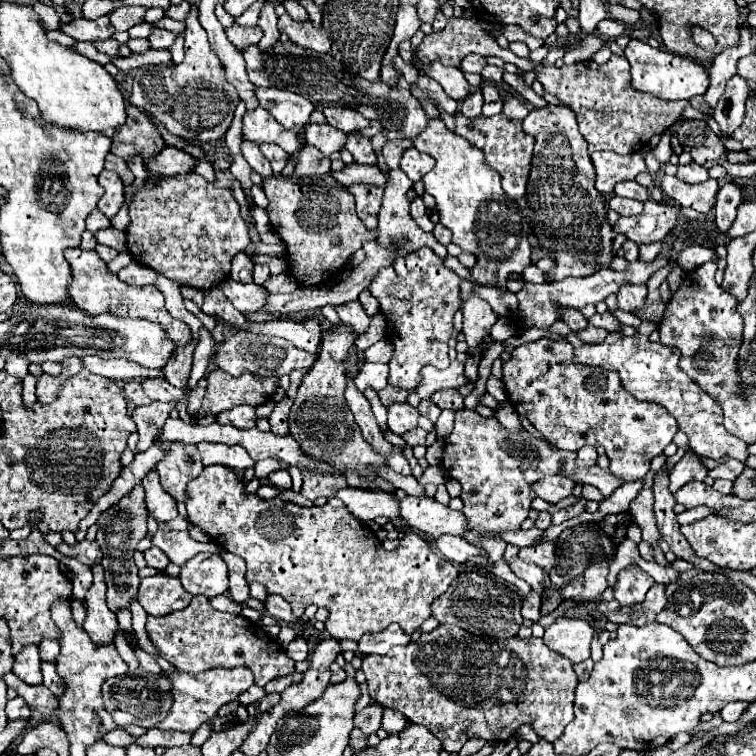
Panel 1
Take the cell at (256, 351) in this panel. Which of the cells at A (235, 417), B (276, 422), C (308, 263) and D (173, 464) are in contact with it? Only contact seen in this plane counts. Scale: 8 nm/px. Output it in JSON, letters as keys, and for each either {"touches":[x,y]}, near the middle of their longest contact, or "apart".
{"A":"apart","B":{"touches":[298,369]},"C":"apart","D":"apart"}

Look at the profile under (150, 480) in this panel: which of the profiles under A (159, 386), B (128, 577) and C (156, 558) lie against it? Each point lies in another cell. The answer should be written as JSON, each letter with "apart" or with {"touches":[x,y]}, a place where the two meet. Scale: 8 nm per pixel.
{"A":"apart","B":{"touches":[144,497]},"C":"apart"}

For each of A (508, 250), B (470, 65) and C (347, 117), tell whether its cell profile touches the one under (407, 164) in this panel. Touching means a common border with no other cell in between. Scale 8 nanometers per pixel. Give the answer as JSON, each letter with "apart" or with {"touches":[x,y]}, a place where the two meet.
{"A":{"touches":[427,154]},"B":"apart","C":"apart"}

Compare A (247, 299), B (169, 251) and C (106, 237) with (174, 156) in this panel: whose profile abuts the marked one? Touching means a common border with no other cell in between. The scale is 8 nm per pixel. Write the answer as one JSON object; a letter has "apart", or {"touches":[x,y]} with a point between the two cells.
{"A":"apart","B":{"touches":[170,175]},"C":"apart"}

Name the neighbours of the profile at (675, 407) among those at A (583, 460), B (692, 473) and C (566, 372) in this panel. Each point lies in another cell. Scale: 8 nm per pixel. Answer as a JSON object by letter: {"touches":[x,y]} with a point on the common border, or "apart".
{"A":"apart","B":{"touches":[694,452]},"C":{"touches":[625,389]}}

